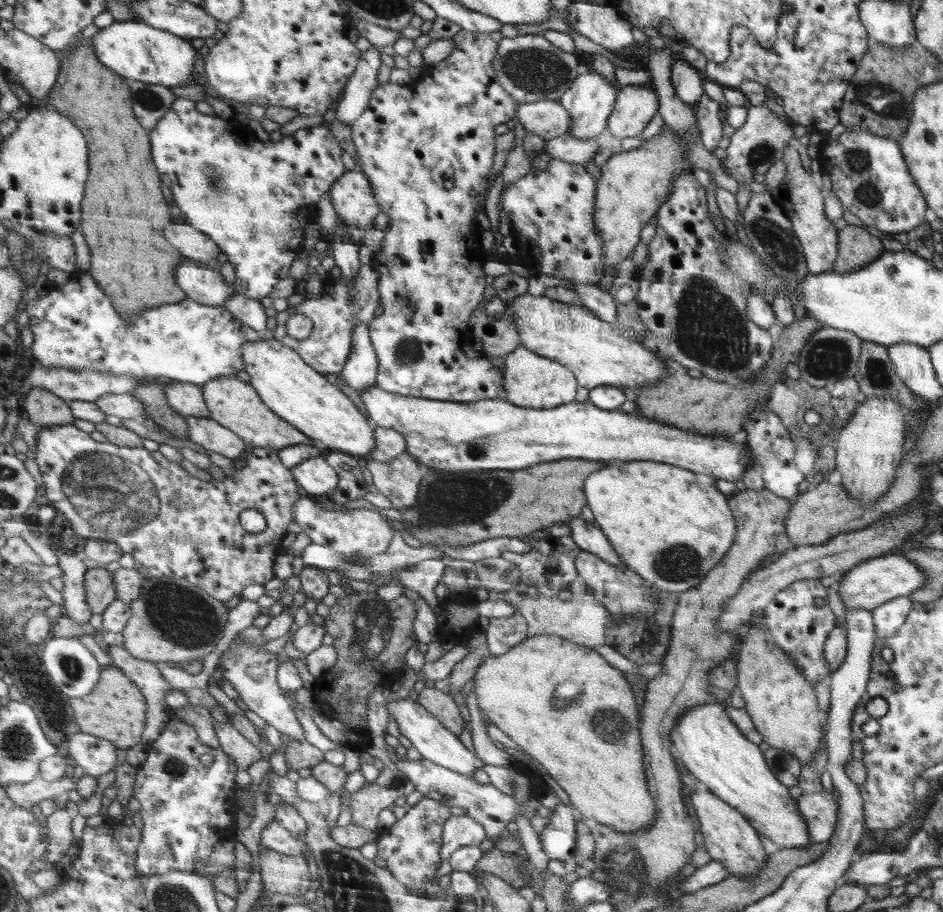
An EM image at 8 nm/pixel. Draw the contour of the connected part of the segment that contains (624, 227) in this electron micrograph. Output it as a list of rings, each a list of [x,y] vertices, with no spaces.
[[[664,125],[660,135],[645,140],[636,150],[612,155],[601,169],[596,227],[602,235],[608,264],[618,268],[617,265],[629,258],[641,241],[638,236],[641,228],[667,204],[676,178],[680,174],[694,174],[696,167],[692,167],[691,160],[688,160],[688,143],[684,143],[676,131]]]

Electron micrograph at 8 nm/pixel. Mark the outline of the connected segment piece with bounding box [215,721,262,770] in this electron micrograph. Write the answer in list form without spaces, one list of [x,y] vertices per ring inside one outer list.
[[[215,722],[221,740],[221,748],[235,760],[240,770],[248,770],[251,764],[262,759],[261,748],[252,744],[233,723]]]

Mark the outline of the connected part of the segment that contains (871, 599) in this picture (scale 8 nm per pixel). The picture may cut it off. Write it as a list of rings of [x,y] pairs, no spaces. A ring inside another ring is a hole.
[[[892,553],[873,557],[852,567],[847,573],[838,579],[838,594],[844,602],[846,611],[850,609],[866,609],[873,611],[877,606],[891,601],[896,597],[908,597],[909,594],[920,589],[926,583],[926,573],[918,564],[913,563],[904,556]]]

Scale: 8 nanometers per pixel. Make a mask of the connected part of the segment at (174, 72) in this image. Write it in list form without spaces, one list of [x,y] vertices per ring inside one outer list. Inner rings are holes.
[[[140,20],[115,21],[101,29],[92,41],[100,60],[126,78],[136,81],[161,84],[168,88],[187,86],[194,78],[194,61],[203,50],[194,49],[190,38],[181,37],[172,31],[160,30]]]

